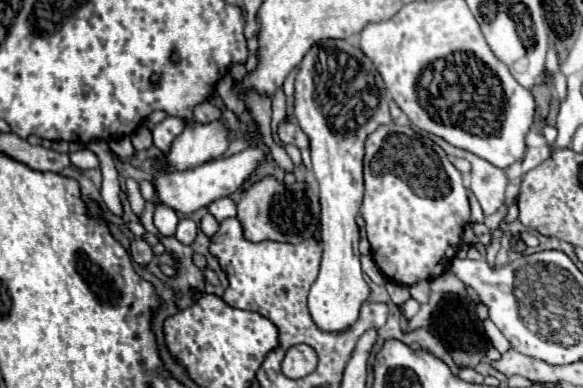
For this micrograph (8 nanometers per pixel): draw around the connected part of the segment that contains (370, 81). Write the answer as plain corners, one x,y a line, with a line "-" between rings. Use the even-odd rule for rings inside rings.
323,40
317,42
301,60
295,78
295,100
293,100
295,120
309,138
313,174
319,184
321,196
321,240
323,240
323,260
317,280
309,290
309,312
315,324
325,332
343,332
359,318
361,304
369,298
369,286
363,280
359,246
359,228
355,218
363,200
363,142
381,124
391,122
387,88
381,74
373,62
357,48
345,40

